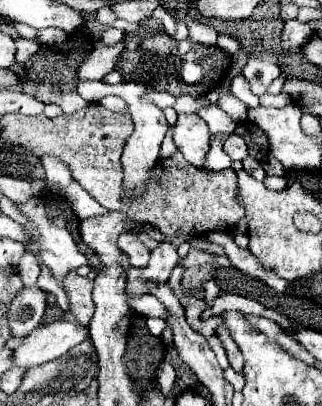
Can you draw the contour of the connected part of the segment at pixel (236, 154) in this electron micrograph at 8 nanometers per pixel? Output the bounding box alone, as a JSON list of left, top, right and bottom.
[224,134,248,160]

